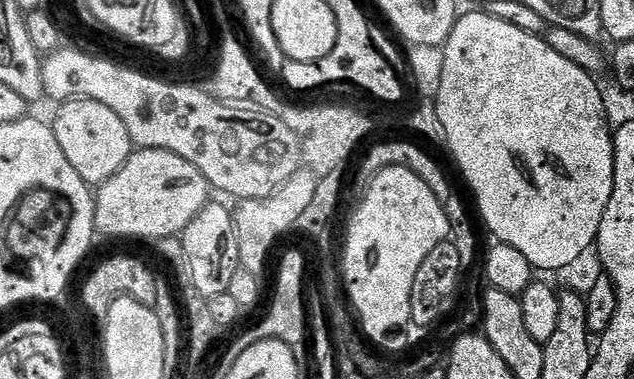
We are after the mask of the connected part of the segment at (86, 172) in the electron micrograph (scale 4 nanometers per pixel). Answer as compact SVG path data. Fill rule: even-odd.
M77 98L73 102L60 103L56 109L57 115L51 118L51 125L55 140L59 140L59 148L63 148L63 156L67 156L71 168L75 168L75 172L79 172L79 176L93 188L115 176L135 150L123 120L119 120L107 104L95 100Z

